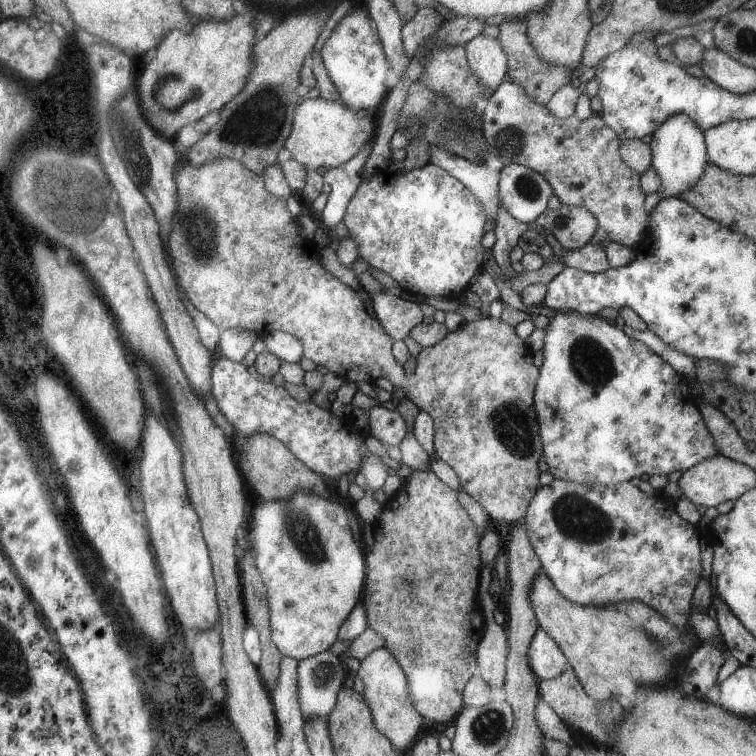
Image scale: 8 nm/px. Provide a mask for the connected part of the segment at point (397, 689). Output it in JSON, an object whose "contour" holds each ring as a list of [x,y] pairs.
{"contour":[[[382,647],[363,658],[357,676],[364,683],[364,698],[375,715],[375,725],[400,750],[407,752],[416,742],[416,736],[424,724],[422,715],[412,706],[409,684],[403,666],[390,650]]]}

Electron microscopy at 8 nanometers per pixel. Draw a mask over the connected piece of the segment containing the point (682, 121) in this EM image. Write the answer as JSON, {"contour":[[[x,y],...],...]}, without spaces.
{"contour":[[[674,114],[667,122],[664,122],[653,134],[648,149],[651,153],[651,166],[660,180],[657,192],[662,199],[680,197],[680,194],[694,188],[710,161],[707,156],[704,128],[688,114]]]}

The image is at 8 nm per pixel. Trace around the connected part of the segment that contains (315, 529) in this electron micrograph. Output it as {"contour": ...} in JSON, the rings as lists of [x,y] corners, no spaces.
{"contour":[[[300,490],[288,500],[255,503],[249,520],[251,549],[268,596],[272,642],[283,657],[298,662],[329,651],[338,640],[344,621],[360,603],[367,576],[364,554],[352,538],[346,508],[338,500],[324,500],[317,493]]]}

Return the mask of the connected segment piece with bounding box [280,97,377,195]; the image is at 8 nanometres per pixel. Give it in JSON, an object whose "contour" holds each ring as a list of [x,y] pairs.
{"contour":[[[321,97],[304,99],[296,109],[295,128],[286,140],[285,147],[292,154],[292,159],[280,164],[294,195],[299,195],[306,186],[307,171],[313,170],[324,174],[351,161],[356,154],[364,150],[364,146],[368,146],[368,142],[375,138],[376,133],[377,125],[372,114],[359,117],[356,110],[340,101],[334,102]]]}

